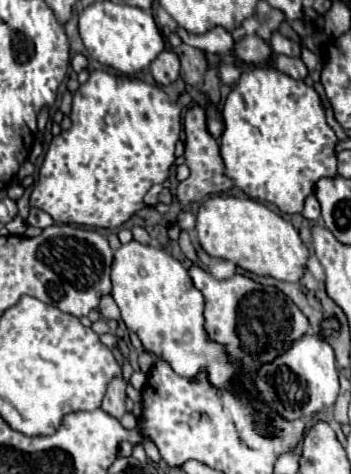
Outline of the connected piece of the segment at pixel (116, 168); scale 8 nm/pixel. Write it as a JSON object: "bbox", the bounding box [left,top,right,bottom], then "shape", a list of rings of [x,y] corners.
{"bbox":[30,71,180,229],"shape":[[[92,71],[88,83],[72,97],[72,127],[56,135],[48,147],[30,205],[46,211],[56,223],[116,229],[144,207],[142,197],[154,183],[164,183],[174,165],[174,145],[180,139],[180,107],[158,85],[122,79],[106,71]]]}

